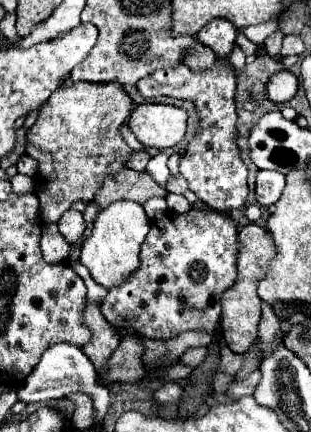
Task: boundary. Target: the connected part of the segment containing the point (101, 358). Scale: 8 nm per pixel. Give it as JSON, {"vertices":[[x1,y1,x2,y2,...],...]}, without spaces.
{"vertices":[[87,304,83,310,83,318,85,318,85,324,93,332,93,338,89,344,83,346,83,352,93,362,97,374,101,376,107,370,109,358,115,352,121,338,115,334,113,326,109,322,105,322,105,316,101,314,99,306]]}

